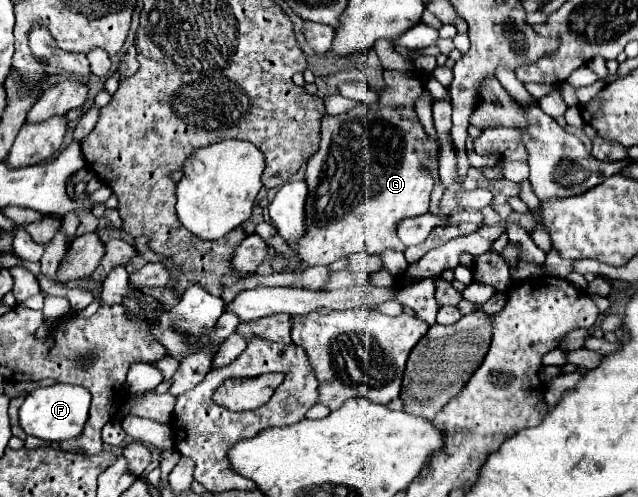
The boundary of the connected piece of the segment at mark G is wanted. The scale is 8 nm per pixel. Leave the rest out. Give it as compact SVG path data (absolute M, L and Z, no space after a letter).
M386 74L386 90L380 96L378 104L358 106L342 116L324 116L322 118L322 142L318 152L308 160L306 166L306 184L308 200L304 214L304 240L290 246L296 254L296 260L302 266L332 264L348 254L366 252L380 254L386 250L404 252L406 246L400 243L396 234L396 224L406 216L418 216L428 212L432 176L426 172L422 160L426 156L438 156L436 142L428 140L418 116L414 112L416 98L424 92L420 80L406 80L414 90L390 90L390 74Z

